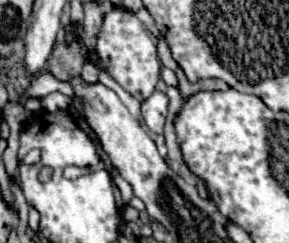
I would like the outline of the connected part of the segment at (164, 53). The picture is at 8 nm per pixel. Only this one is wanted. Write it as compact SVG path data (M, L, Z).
M158 37L156 45L158 45L158 57L160 57L162 65L164 65L164 67L170 67L172 71L178 71L178 65L176 65L176 61L172 59L172 53L170 53L170 49L168 49L166 41L164 41L162 37Z

